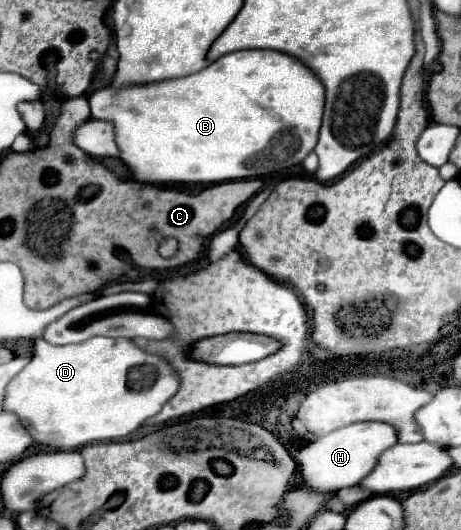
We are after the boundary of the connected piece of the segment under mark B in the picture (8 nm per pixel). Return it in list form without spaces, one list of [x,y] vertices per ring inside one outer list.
[[[257,49],[227,53],[203,71],[187,77],[145,85],[123,85],[121,89],[109,85],[97,89],[89,97],[89,105],[91,119],[113,123],[121,161],[137,183],[223,183],[275,173],[301,163],[317,145],[325,87],[299,59],[279,51]]]

